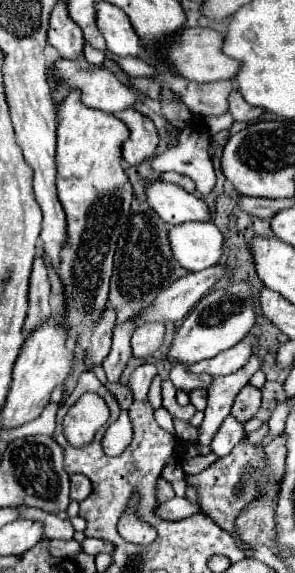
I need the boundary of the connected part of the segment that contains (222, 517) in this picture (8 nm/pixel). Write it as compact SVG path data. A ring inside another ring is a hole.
M246 441L238 443L230 455L218 459L216 463L212 463L210 467L206 467L202 473L186 477L188 483L198 487L200 493L200 507L202 513L206 513L208 517L214 519L214 523L218 523L222 529L226 529L230 535L234 535L238 547L252 557L252 551L238 539L238 535L234 533L234 519L240 515L240 511L252 501L256 499L256 495L260 493L260 483L266 479L266 463L264 463L264 451L256 445L246 445Z

